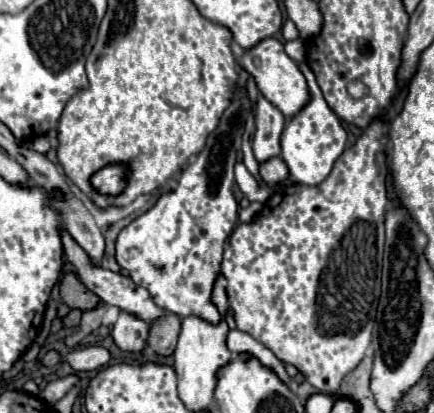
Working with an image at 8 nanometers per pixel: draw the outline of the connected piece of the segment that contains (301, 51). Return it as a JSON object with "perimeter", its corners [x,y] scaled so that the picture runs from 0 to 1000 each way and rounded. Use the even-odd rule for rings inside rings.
{"perimeter":[[[694,94],[661,99],[661,104],[657,104],[657,128],[661,128],[675,148],[684,148],[684,153],[703,148],[703,109],[698,109],[698,99],[694,99]]]}

